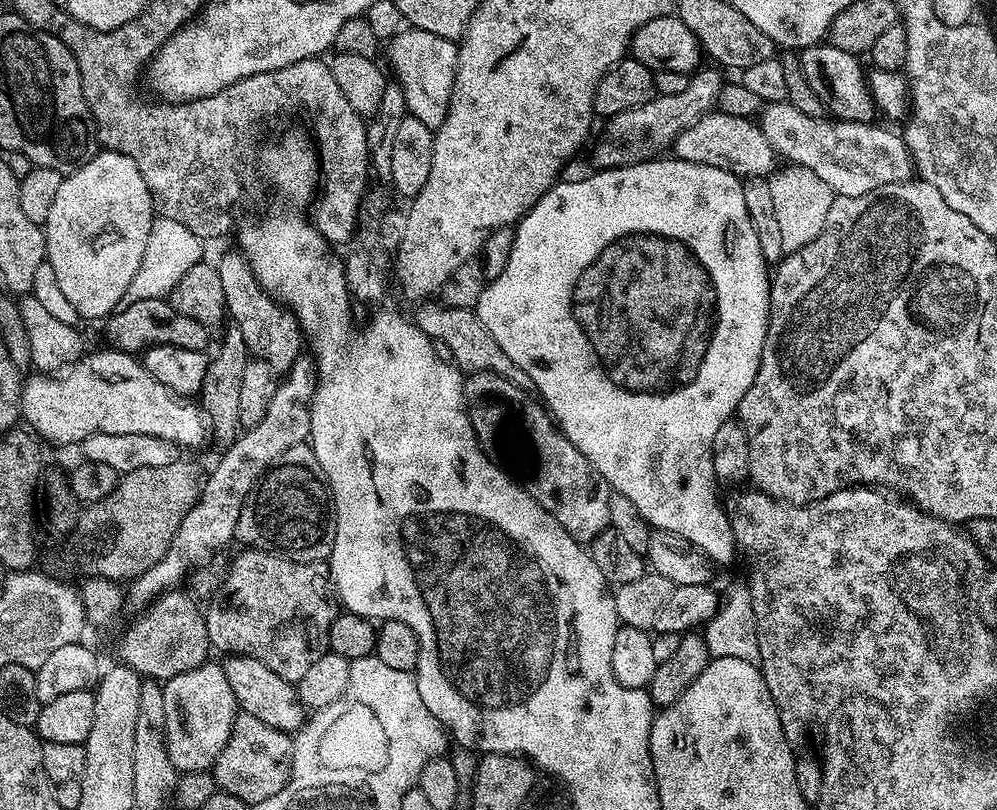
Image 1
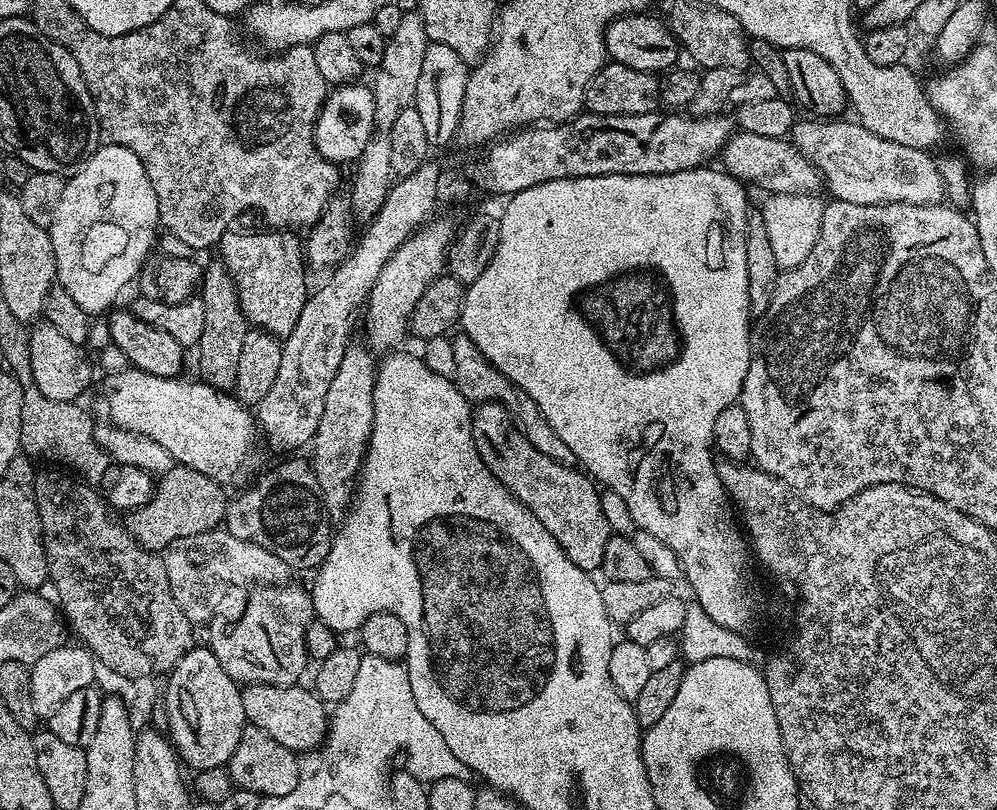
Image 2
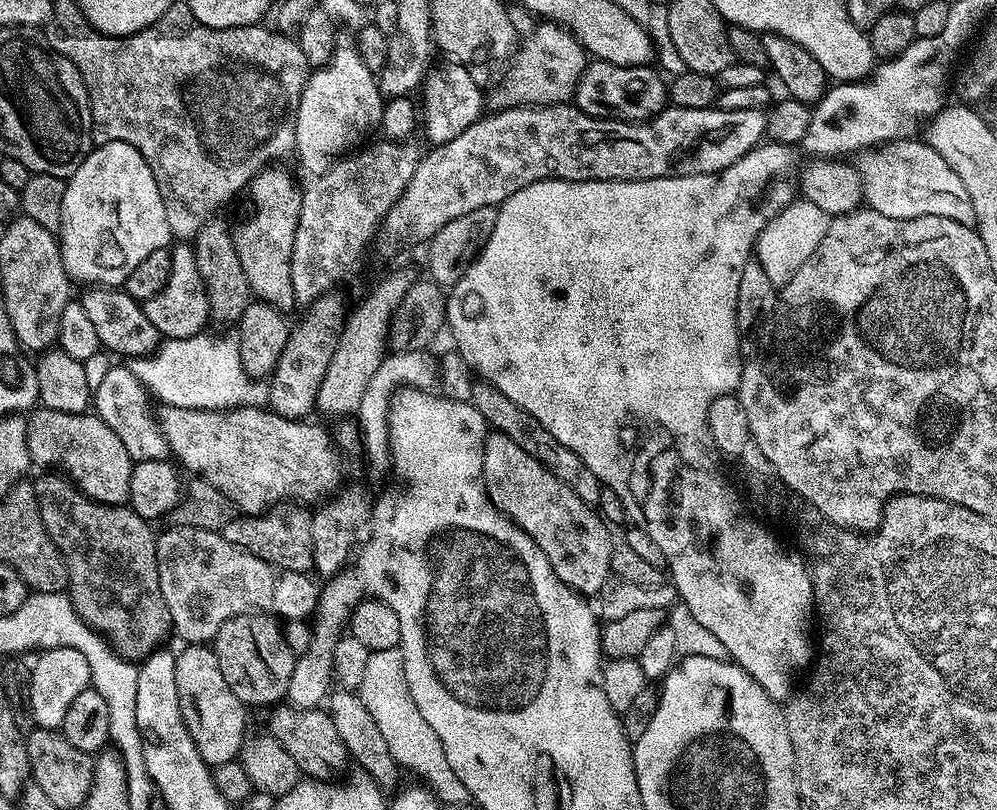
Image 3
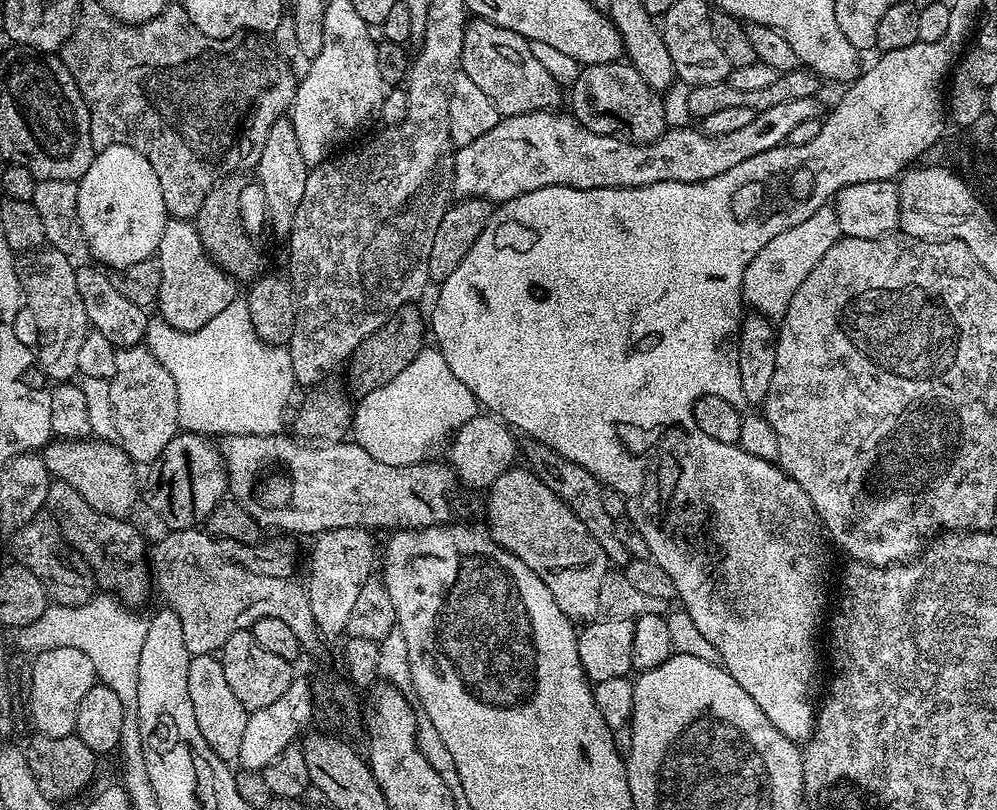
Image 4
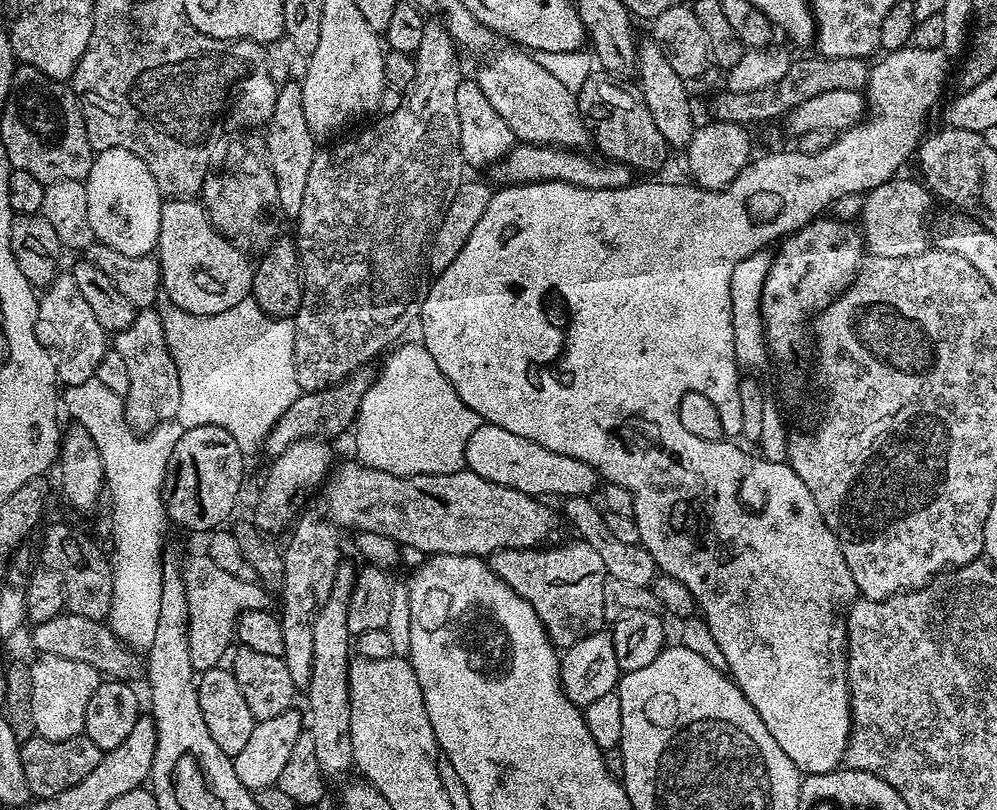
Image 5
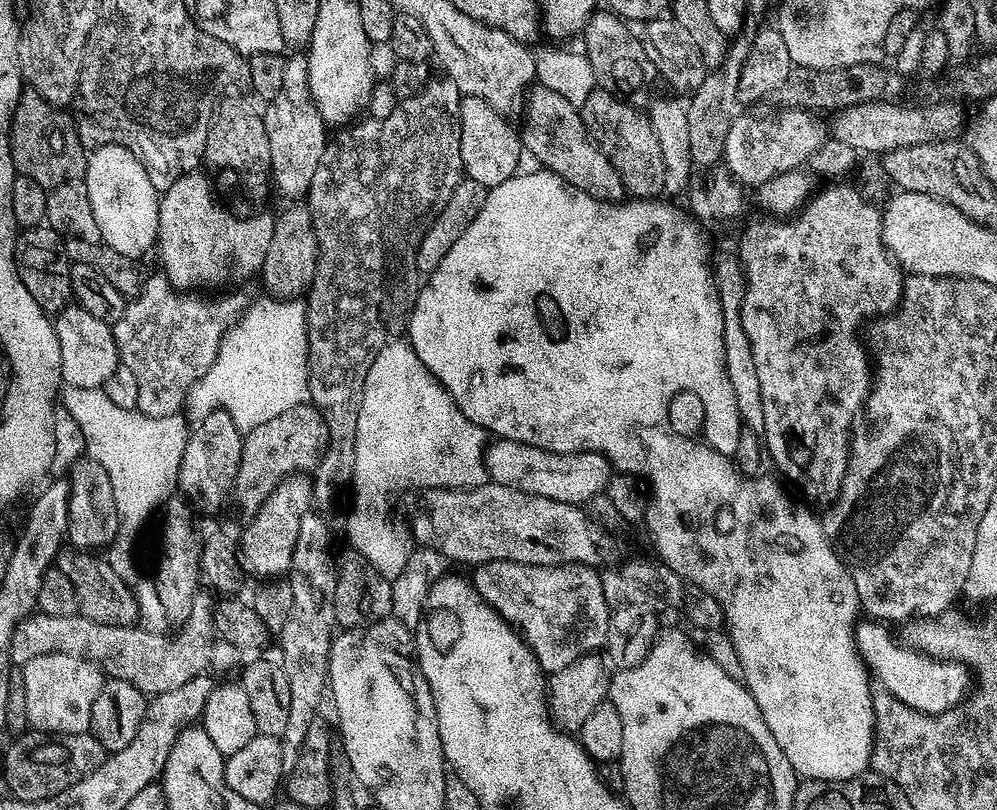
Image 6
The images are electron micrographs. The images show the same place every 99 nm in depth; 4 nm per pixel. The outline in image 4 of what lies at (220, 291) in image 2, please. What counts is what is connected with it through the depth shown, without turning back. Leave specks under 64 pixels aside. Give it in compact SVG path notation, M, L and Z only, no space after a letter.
M243 175L226 176L208 191L198 214L194 217L194 223L208 257L225 274L232 277L237 285L248 286L252 281L260 279L265 268L264 256L260 253L259 246L248 237L244 220L240 217L240 199L244 196L244 180L240 176Z

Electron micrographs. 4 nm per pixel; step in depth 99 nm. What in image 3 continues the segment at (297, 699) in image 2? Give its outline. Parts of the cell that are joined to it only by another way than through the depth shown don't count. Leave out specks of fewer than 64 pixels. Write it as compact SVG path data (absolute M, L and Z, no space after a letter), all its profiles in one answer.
M280 707L275 709L277 712L272 716L270 734L289 751L290 758L294 758L301 773L305 777L315 780L335 781L337 778L343 777L345 775L343 772L347 770L348 764L350 766L349 752L343 745L341 735L338 734L337 727L331 721L329 713L323 707Z

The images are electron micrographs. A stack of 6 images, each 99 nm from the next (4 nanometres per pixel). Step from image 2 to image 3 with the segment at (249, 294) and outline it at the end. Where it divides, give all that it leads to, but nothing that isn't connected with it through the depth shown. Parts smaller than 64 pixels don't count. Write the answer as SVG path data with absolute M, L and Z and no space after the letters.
M265 166L264 169L252 179L250 193L252 192L252 204L256 207L256 213L249 218L248 224L244 224L234 232L238 260L242 262L242 268L246 270L246 278L252 287L252 294L256 300L264 300L278 309L288 310L296 304L294 286L290 278L290 262L292 260L292 247L294 246L294 234L298 230L298 214L302 210L302 198L304 197L301 185L296 185L296 180L284 168L277 166Z

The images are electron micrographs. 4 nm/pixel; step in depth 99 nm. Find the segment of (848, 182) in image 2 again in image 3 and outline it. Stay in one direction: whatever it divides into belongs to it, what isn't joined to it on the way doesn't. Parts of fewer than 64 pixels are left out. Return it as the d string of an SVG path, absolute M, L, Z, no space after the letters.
M923 139L898 140L865 151L860 158L858 172L864 186L864 200L872 211L899 220L933 216L975 225L974 206L970 202L970 194L966 194L966 186L962 186L958 174L950 170L946 160Z

